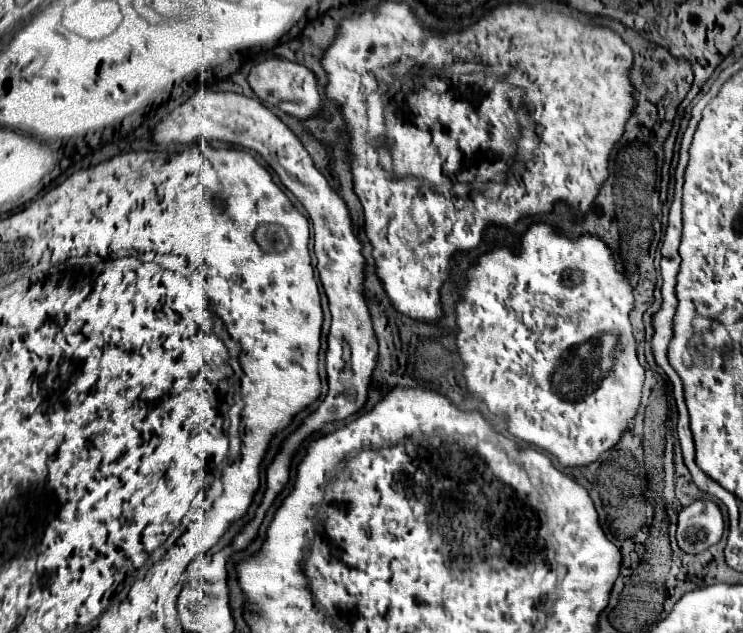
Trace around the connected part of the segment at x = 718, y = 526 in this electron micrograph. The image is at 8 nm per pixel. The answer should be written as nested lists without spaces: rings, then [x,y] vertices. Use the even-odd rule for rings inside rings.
[[[695,500],[679,512],[677,542],[685,552],[699,554],[721,540],[723,528],[719,504],[713,500]]]

